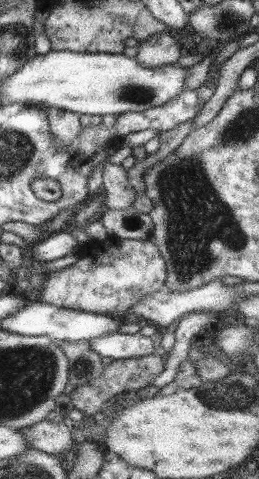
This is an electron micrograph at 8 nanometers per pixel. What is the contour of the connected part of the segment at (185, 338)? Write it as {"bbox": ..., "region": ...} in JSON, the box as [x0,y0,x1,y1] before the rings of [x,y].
{"bbox":[150,312,211,390],"region":[[[191,312],[179,319],[179,324],[177,324],[174,333],[174,346],[167,356],[167,361],[164,362],[164,370],[151,381],[150,390],[158,390],[174,380],[177,367],[183,361],[188,361],[188,351],[192,339],[204,329],[209,318],[211,316],[208,312]]]}

